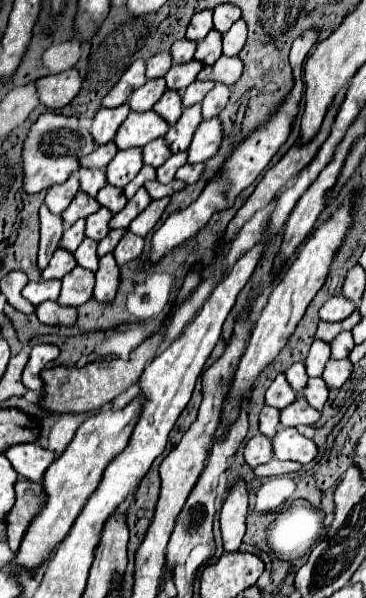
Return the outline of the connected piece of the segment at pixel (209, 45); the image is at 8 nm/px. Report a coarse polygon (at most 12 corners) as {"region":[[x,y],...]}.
{"region":[[212,29],[196,49],[204,65],[222,55],[222,35]]}

